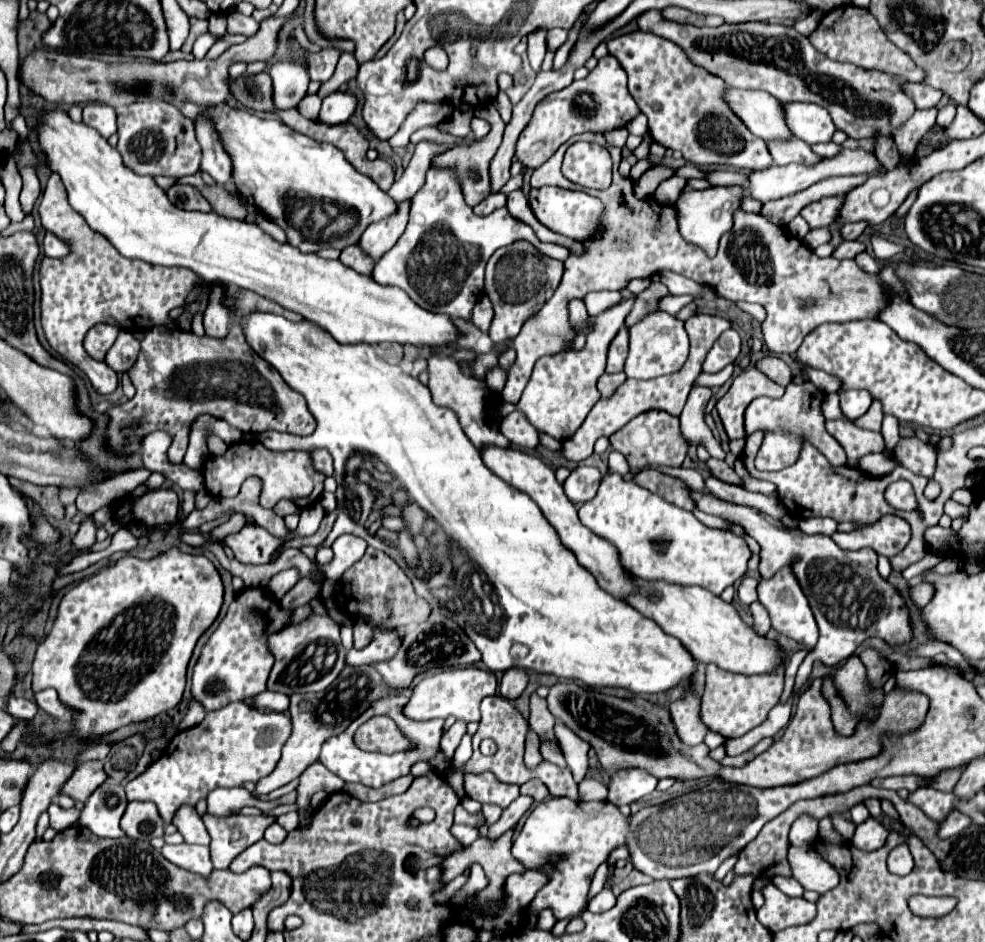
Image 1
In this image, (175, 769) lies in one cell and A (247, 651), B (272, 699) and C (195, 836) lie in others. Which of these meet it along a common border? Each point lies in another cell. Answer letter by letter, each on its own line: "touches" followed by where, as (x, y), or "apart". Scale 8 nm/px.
A: touches (225, 706)
B: touches (269, 710)
C: touches (180, 807)

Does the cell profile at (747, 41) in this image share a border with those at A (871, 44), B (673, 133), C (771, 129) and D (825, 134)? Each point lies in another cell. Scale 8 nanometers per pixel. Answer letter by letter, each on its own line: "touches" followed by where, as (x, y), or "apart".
A: touches (854, 63)
B: touches (685, 54)
C: touches (757, 89)
D: touches (819, 105)

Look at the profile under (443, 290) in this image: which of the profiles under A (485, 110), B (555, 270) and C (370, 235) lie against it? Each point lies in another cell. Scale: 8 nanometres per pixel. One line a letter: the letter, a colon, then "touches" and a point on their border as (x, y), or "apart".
A: touches (457, 179)
B: touches (513, 243)
C: touches (402, 233)

